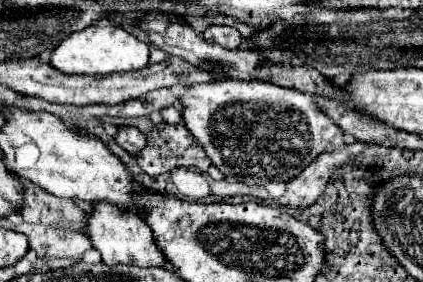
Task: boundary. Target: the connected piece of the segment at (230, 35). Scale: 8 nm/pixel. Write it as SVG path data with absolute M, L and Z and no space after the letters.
M209 26L203 38L207 38L207 42L219 42L221 46L227 48L239 48L243 42L239 30L233 26Z

